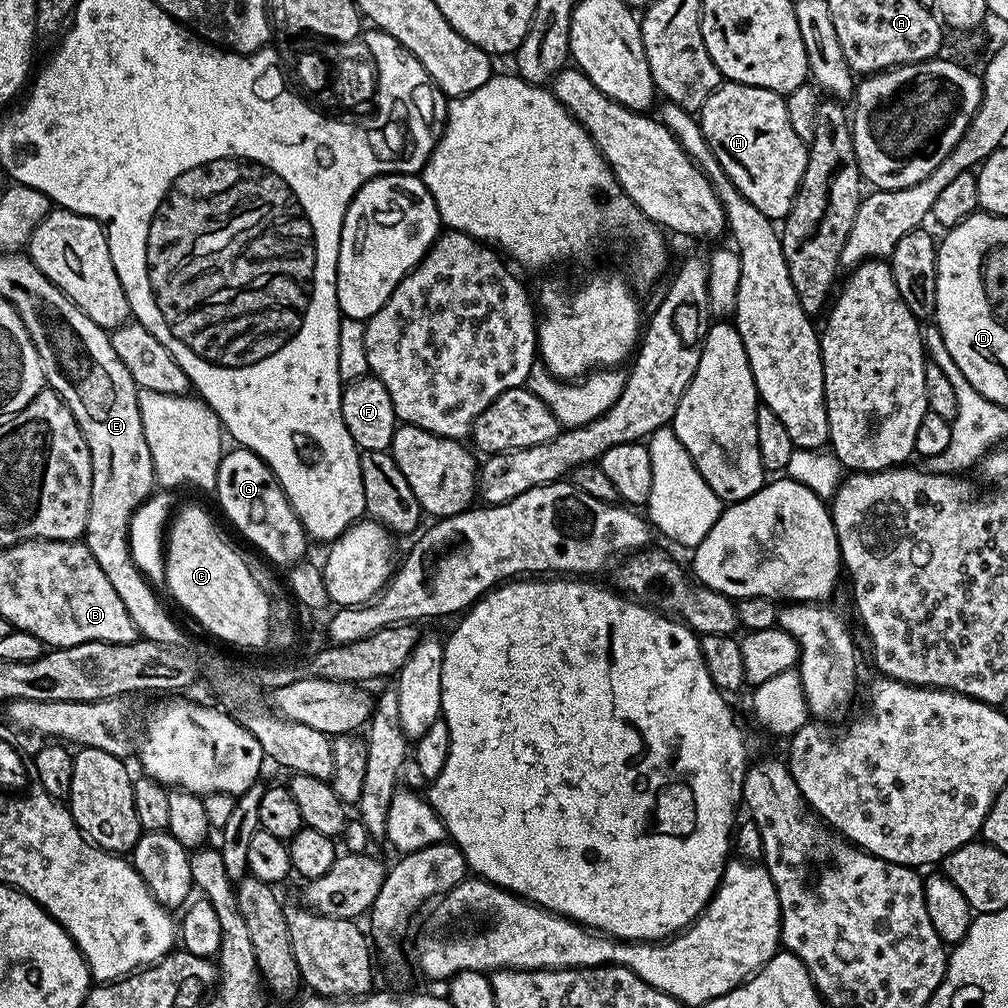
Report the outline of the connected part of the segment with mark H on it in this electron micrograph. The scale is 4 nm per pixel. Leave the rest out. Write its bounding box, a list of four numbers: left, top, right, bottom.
[698,83,808,222]

